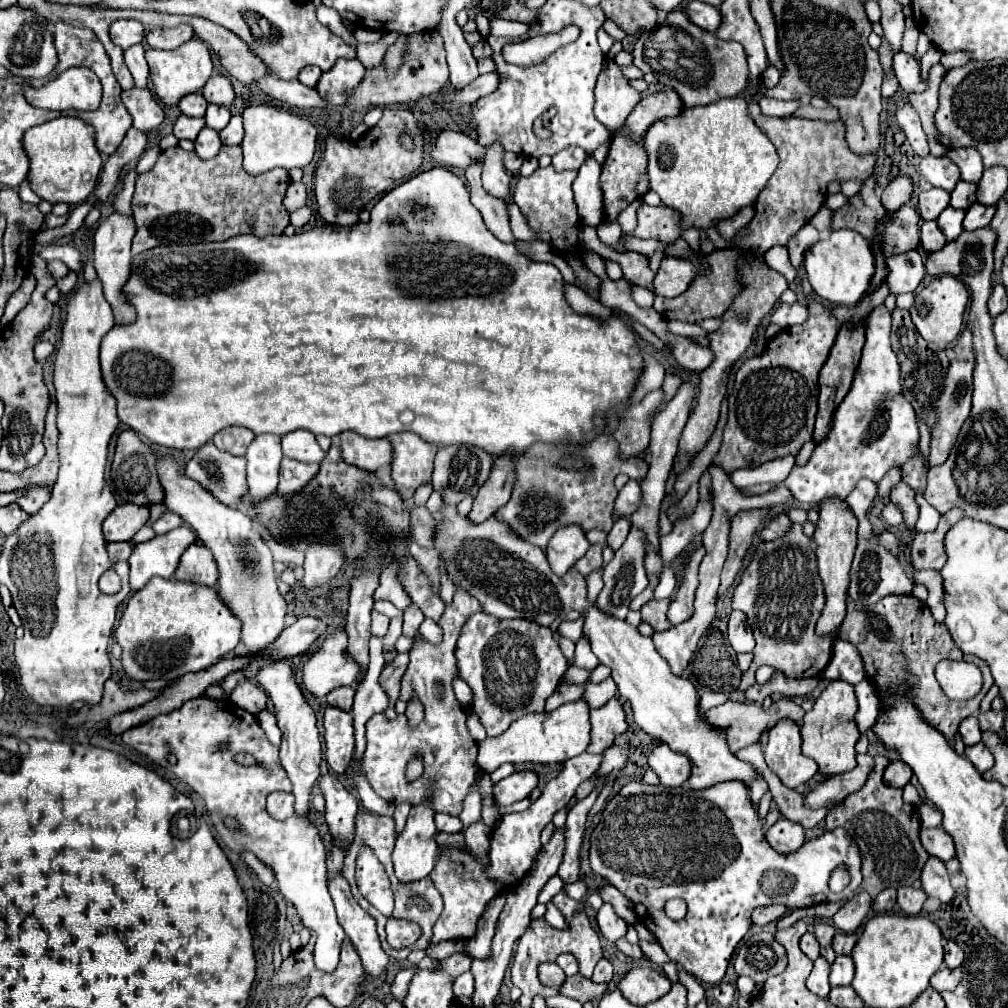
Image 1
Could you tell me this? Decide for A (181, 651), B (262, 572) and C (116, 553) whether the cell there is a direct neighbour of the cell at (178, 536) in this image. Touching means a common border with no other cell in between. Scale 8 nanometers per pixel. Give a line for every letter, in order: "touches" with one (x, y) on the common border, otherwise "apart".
A: touches (150, 579)
B: touches (192, 531)
C: touches (130, 554)

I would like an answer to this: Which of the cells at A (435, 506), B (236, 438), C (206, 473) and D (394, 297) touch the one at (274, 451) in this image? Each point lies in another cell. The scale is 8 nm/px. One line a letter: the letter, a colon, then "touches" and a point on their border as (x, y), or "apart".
A: apart
B: touches (249, 445)
C: touches (246, 477)
D: touches (269, 434)

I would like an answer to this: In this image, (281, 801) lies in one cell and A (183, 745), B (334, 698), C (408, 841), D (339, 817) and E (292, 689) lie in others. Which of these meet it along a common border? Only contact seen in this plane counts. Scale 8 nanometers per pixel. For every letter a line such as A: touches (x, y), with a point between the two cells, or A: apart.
A: touches (269, 813)
B: apart
C: apart
D: apart
E: touches (294, 801)

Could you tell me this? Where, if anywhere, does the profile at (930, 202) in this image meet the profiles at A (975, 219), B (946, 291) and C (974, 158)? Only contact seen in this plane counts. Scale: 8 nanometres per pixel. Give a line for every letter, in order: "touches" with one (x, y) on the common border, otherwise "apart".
A: apart
B: apart
C: apart

